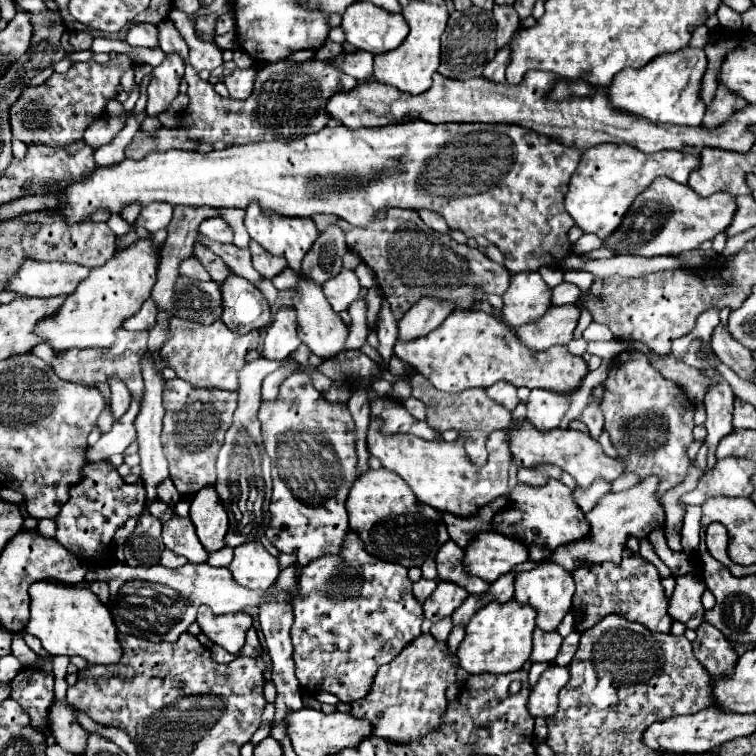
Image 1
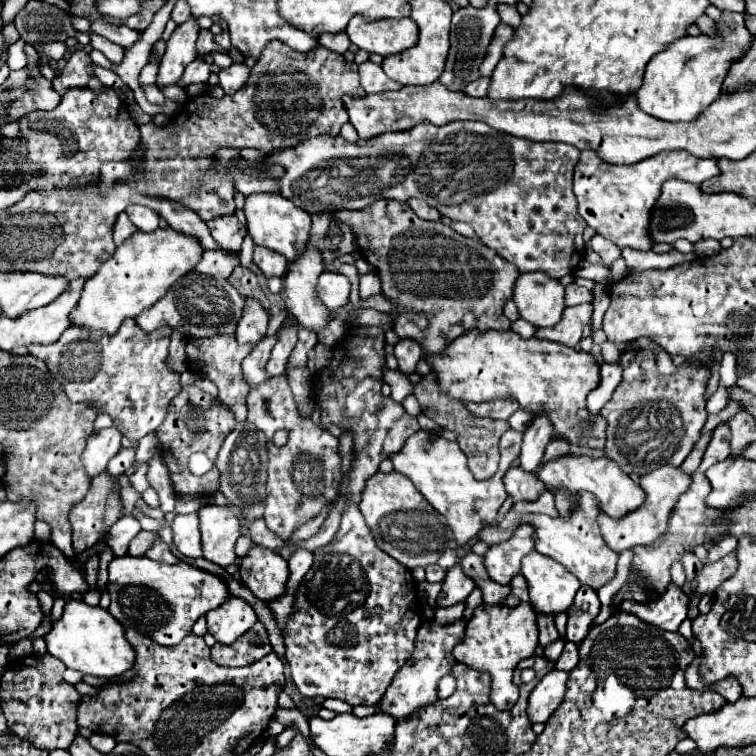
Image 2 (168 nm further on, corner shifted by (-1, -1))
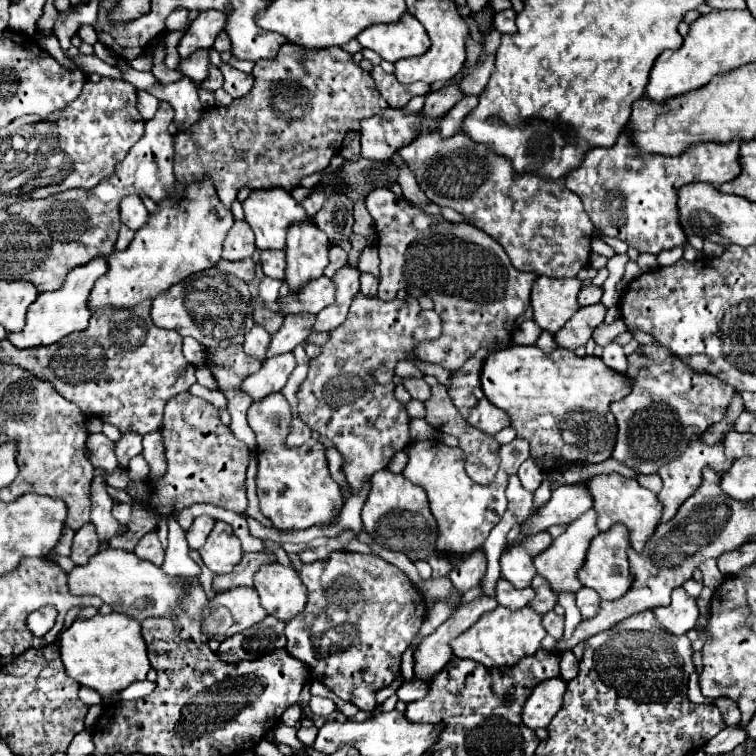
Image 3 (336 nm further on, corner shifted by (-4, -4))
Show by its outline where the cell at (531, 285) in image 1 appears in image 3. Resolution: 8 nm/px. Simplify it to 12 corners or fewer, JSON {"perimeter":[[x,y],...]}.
{"perimeter":[[539,276],[533,322],[559,332],[579,310],[579,278]]}

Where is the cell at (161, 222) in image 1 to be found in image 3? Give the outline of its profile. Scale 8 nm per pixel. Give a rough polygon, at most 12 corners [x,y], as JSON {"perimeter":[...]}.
{"perimeter":[[125,196],[121,222],[139,230],[149,220],[141,198]]}

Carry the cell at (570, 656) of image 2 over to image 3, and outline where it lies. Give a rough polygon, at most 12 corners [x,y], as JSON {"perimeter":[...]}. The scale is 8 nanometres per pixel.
{"perimeter":[[571,650],[561,654],[561,678],[569,682],[579,670]]}

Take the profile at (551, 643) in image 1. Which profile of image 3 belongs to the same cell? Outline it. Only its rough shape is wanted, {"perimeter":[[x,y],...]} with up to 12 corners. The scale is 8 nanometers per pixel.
{"perimeter":[[555,612],[543,616],[547,634],[559,640],[563,634],[563,616]]}

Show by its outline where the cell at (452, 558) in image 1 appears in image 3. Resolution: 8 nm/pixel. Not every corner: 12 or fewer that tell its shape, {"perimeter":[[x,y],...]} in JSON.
{"perimeter":[[503,578],[497,580],[495,600],[499,606],[519,610],[535,592],[517,590]]}

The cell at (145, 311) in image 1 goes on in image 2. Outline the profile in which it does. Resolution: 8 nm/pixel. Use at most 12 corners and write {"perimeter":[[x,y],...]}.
{"perimeter":[[190,271],[142,311],[144,331],[234,335],[244,299]]}

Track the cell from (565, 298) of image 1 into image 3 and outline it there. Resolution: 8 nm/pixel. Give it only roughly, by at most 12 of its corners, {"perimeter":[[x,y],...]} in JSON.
{"perimeter":[[583,286],[579,306],[599,304],[601,286]]}

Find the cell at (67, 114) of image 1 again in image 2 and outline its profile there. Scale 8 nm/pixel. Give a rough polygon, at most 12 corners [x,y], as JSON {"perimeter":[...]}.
{"perimeter":[[72,51],[52,81],[58,93],[86,87],[92,63],[86,51]]}

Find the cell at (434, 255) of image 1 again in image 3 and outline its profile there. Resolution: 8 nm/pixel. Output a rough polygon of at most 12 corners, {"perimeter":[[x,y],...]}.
{"perimeter":[[387,188],[365,206],[377,296],[429,296],[419,360],[455,372],[507,346],[535,274],[467,222]]}

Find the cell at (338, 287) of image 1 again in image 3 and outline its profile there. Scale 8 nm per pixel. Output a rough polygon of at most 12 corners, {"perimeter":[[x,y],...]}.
{"perimeter":[[309,282],[283,302],[287,314],[317,314],[335,304],[335,282]]}

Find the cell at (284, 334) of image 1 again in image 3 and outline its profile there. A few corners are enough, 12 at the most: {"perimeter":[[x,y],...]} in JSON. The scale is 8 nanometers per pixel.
{"perimeter":[[293,352],[263,362],[241,388],[253,400],[279,392],[295,370]]}

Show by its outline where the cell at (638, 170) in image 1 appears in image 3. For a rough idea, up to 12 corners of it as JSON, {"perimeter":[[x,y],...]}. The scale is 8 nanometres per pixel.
{"perimeter":[[621,134],[567,176],[601,236],[687,240],[677,190],[739,174],[739,144],[641,156]]}

